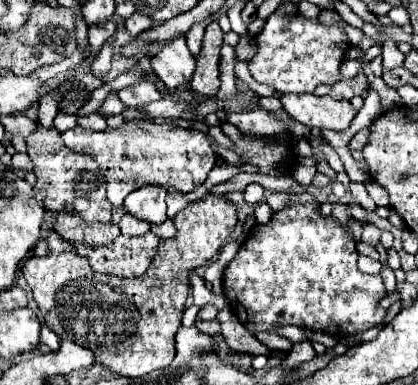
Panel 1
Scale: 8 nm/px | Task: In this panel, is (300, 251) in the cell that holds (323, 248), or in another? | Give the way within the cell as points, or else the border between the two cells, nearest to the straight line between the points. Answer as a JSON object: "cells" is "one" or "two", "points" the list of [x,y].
{"cells":"one","points":[[310,238]]}

